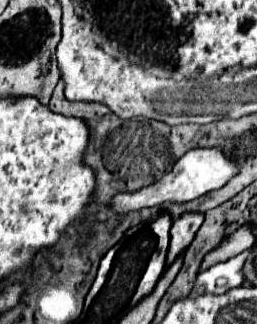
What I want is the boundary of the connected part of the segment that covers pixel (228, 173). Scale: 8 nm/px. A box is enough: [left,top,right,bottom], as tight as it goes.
[112,147,238,213]

